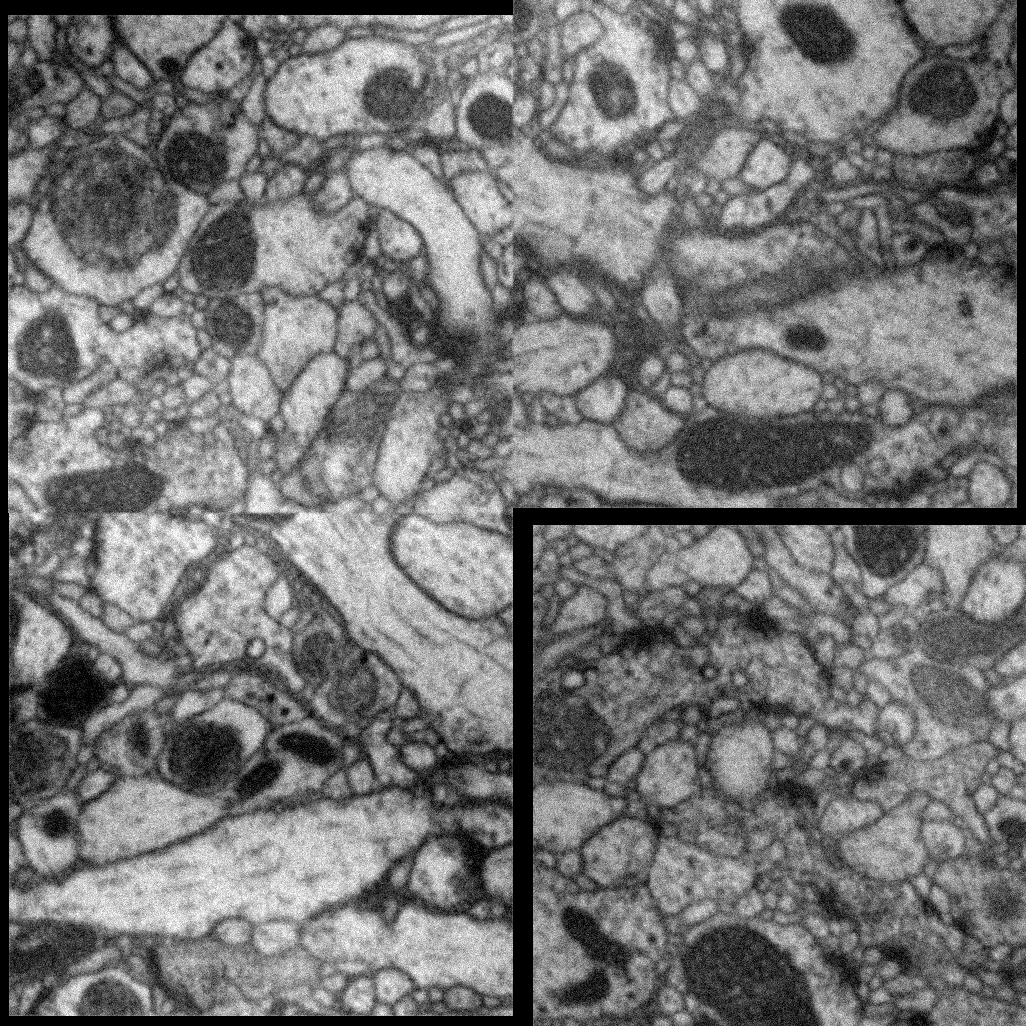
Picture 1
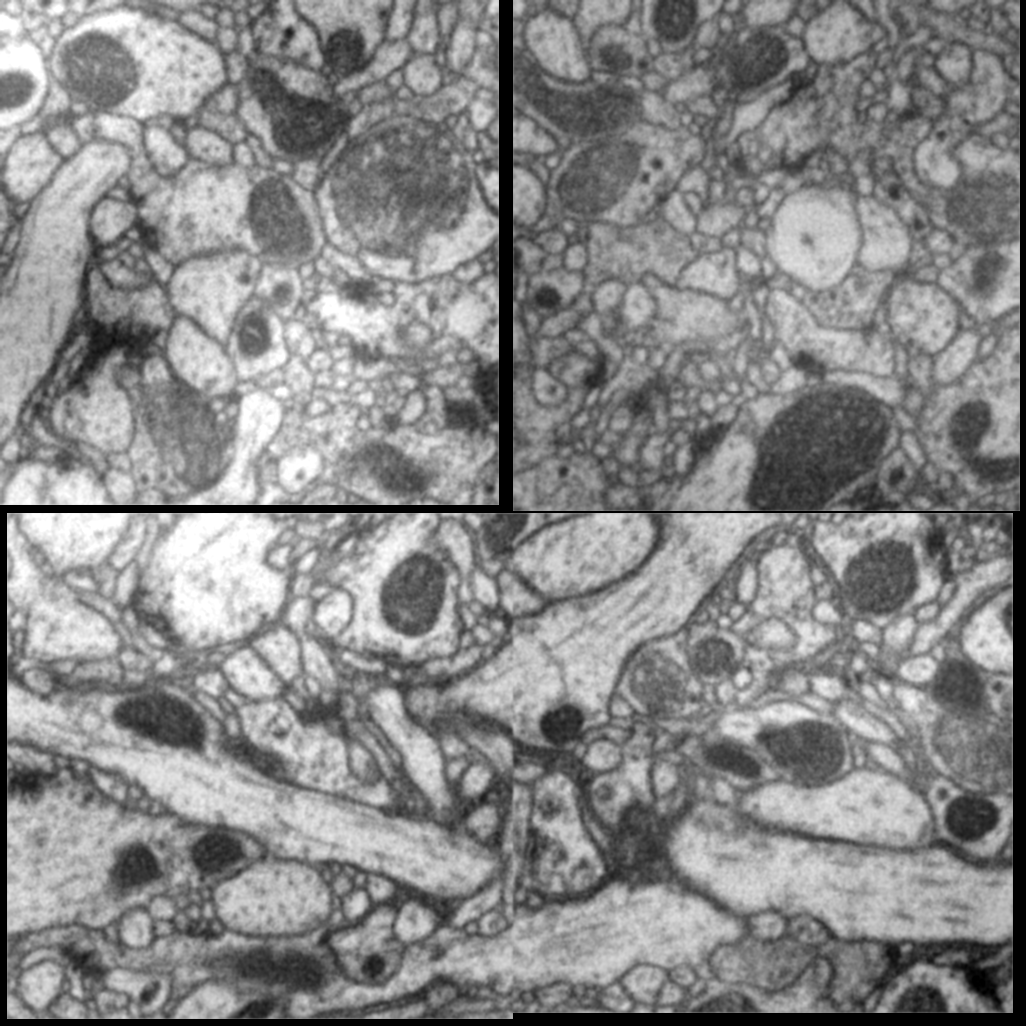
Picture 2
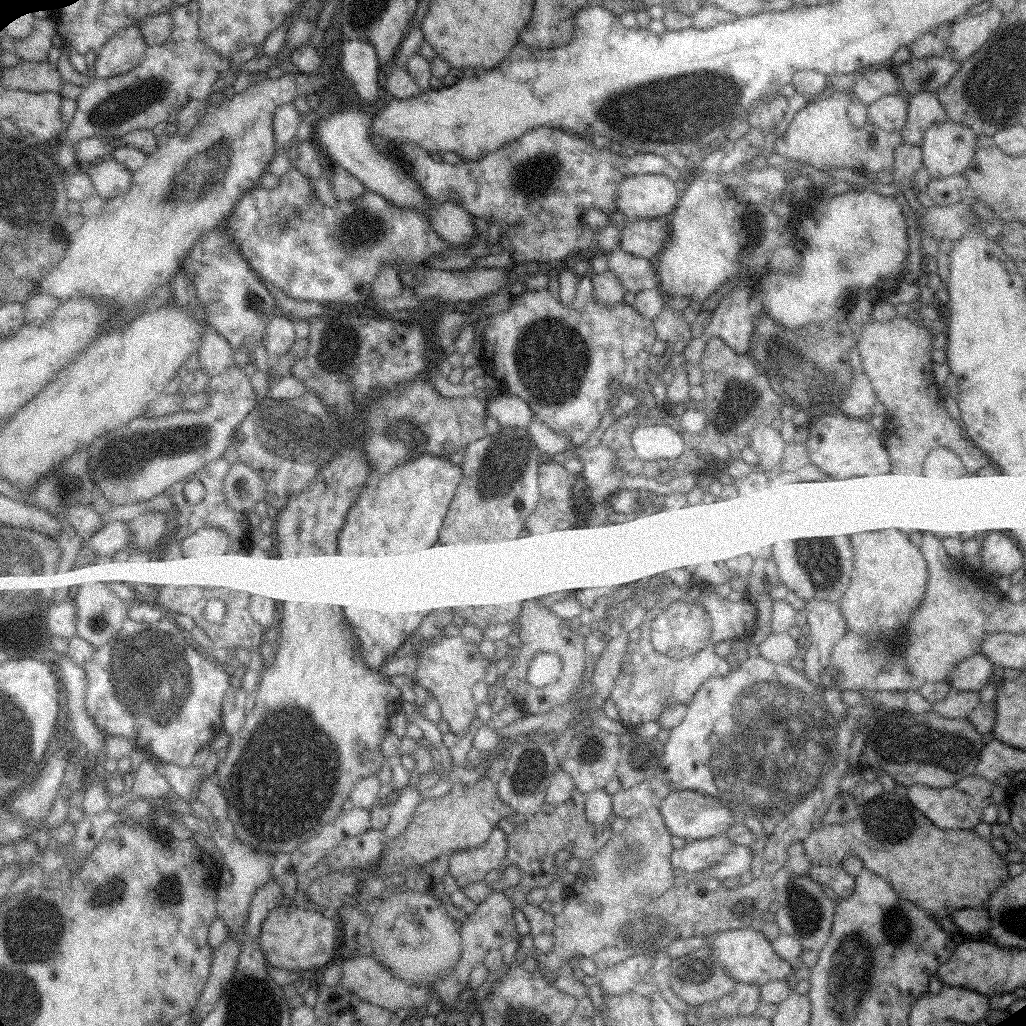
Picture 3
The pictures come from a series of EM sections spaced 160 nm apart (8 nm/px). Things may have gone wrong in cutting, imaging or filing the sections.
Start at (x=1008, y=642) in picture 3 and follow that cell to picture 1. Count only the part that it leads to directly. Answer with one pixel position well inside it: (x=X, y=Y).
(x=334, y=193)

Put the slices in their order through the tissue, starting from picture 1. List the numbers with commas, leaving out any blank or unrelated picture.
1, 2, 3

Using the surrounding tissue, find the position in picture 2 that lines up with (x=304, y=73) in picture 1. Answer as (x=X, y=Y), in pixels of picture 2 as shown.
(x=200, y=51)

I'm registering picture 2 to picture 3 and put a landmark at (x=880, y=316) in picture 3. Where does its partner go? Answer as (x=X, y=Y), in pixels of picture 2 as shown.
(x=93, y=443)

